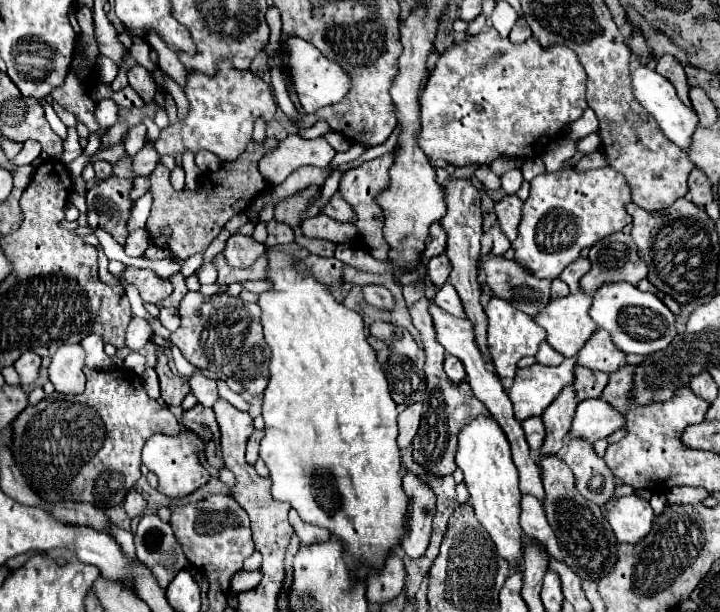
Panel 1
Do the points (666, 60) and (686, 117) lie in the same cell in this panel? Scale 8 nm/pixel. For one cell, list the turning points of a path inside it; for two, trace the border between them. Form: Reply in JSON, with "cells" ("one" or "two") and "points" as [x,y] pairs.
{"cells":"two","points":[[654,67],[657,73],[666,77],[673,84],[679,99],[683,103],[692,106]]}

